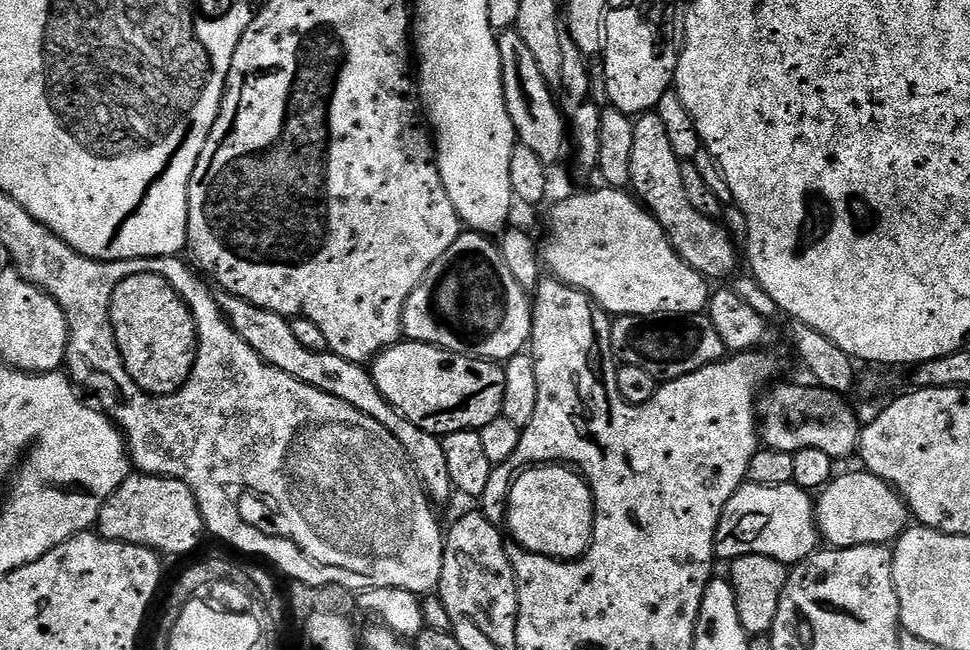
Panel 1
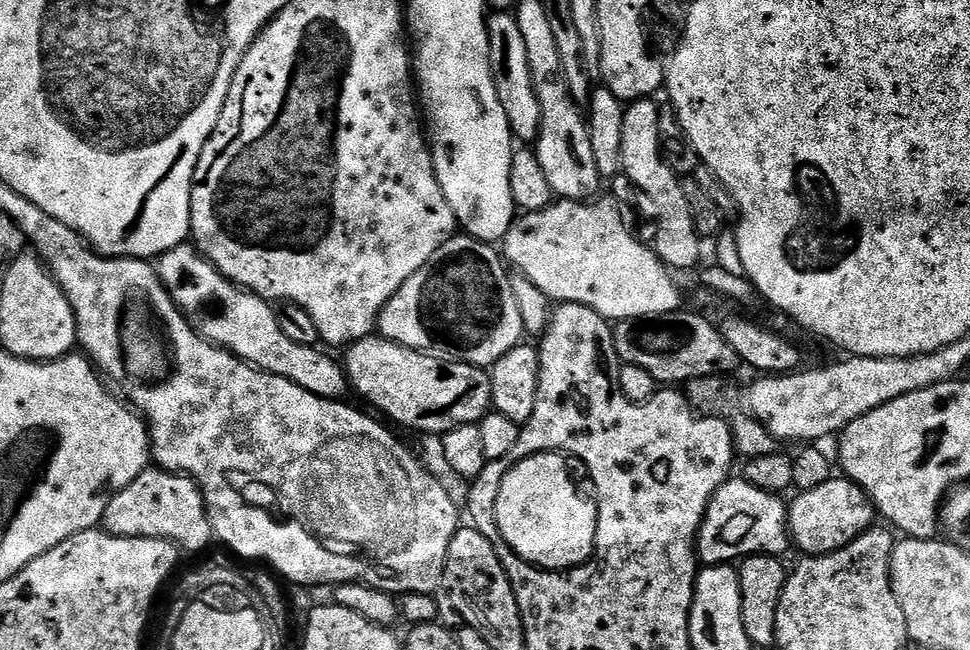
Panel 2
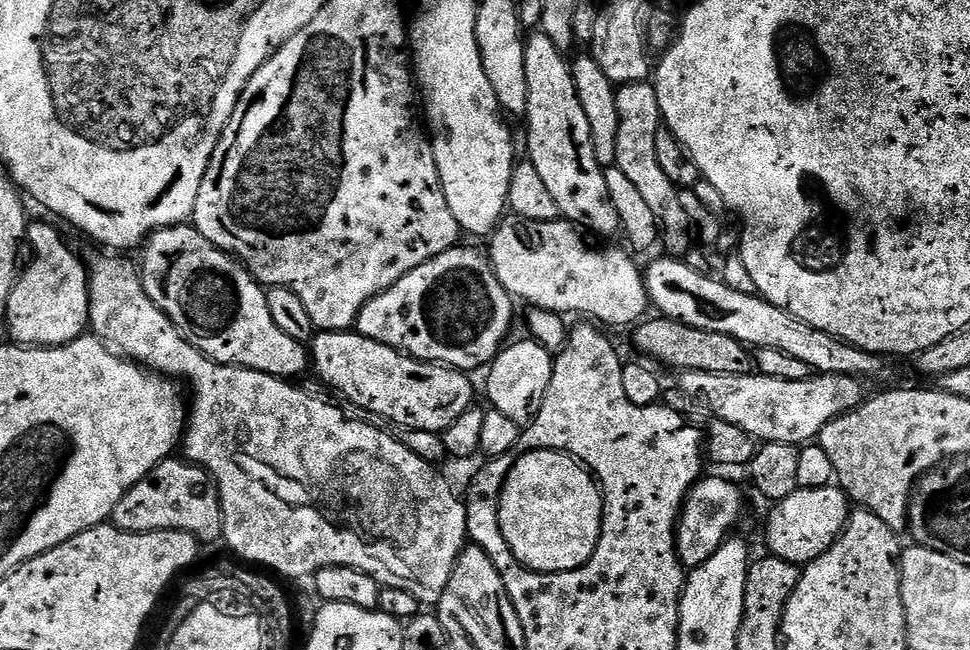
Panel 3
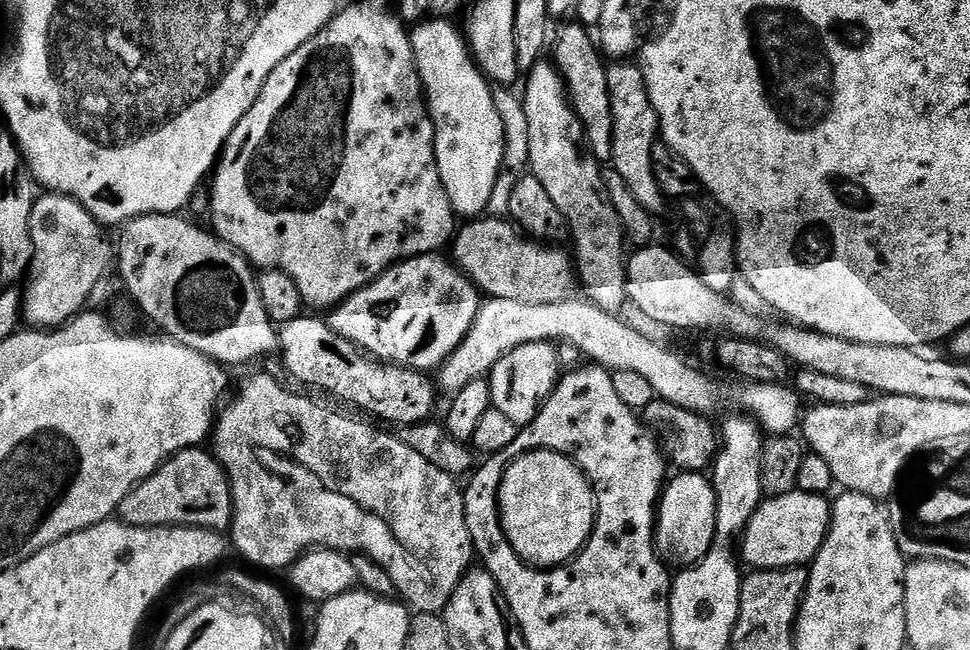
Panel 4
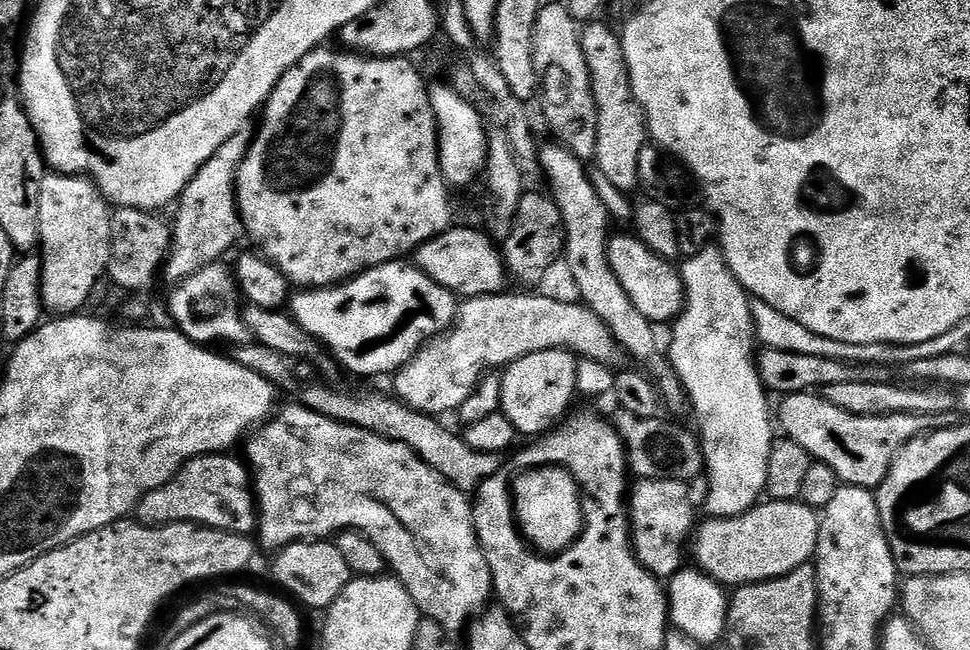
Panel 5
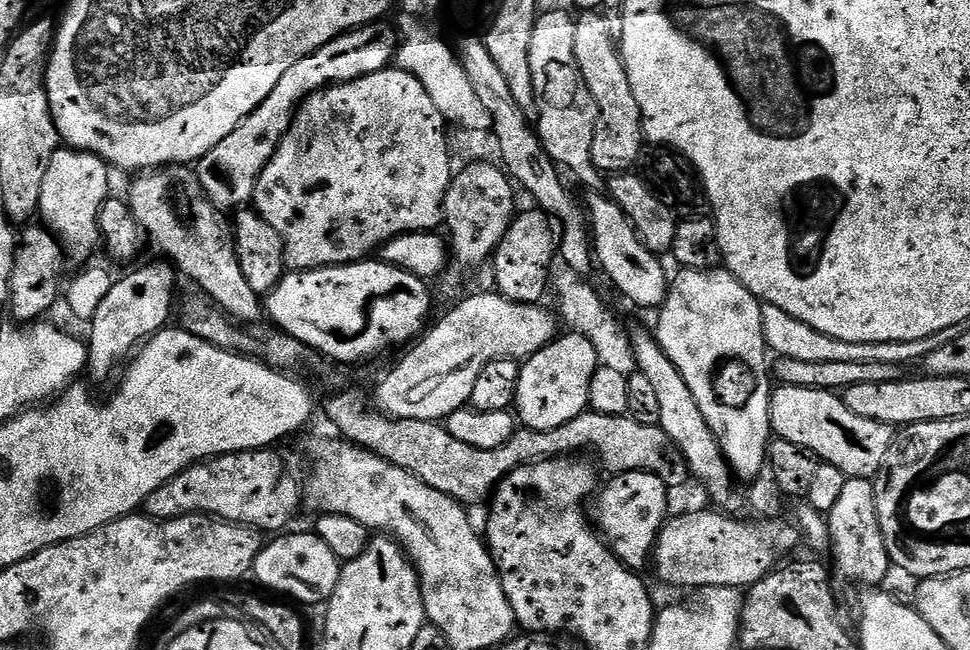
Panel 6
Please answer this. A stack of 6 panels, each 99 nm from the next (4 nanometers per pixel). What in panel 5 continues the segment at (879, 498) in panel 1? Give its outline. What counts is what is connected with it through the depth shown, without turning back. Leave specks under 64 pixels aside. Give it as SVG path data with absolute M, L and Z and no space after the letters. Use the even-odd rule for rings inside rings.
M768 500L761 502L741 516L718 520L708 518L695 529L694 543L690 552L696 555L695 567L712 580L725 586L757 584L798 570L798 566L809 563L816 555L820 518L817 509L806 506L800 500Z

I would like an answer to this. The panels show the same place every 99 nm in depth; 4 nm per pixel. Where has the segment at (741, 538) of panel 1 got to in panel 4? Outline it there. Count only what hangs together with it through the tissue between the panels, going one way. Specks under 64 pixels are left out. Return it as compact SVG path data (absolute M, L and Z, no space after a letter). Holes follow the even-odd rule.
M680 472L674 476L665 483L656 509L656 553L665 564L672 566L676 563L677 569L683 570L700 564L712 548L712 539L716 537L716 492L705 473Z

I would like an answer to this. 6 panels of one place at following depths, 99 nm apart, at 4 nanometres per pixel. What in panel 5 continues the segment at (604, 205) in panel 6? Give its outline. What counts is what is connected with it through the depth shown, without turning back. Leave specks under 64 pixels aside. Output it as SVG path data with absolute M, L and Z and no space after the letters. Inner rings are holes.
M613 235L608 242L608 257L614 274L618 274L618 282L622 282L622 290L630 294L630 302L634 302L634 306L638 306L638 310L642 310L653 325L667 325L683 312L684 281L679 271L669 261L651 252L635 235Z

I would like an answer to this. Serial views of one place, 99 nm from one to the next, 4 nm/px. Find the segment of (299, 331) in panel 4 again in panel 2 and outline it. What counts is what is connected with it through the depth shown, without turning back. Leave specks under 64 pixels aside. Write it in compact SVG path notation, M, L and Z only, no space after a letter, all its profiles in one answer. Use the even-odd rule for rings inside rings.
M373 334L355 340L353 344L347 345L345 356L342 356L342 365L345 374L348 376L348 382L353 393L357 392L364 400L369 400L374 407L380 412L385 412L393 425L401 424L404 428L413 428L416 432L436 432L435 434L443 434L454 430L458 426L466 426L467 424L479 424L483 416L487 416L492 408L492 377L483 368L475 368L473 364L463 364L457 360L438 360L434 356L428 356L424 352L416 352L413 348L404 348L400 344L394 343L392 340L385 340L379 334Z

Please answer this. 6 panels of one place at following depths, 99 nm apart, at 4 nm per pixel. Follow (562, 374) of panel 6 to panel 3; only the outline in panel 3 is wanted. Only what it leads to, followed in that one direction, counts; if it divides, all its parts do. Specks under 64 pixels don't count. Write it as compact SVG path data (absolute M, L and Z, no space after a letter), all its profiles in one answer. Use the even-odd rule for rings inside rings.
M523 338L517 344L509 343L500 349L495 360L487 365L488 372L488 400L495 411L506 414L506 418L518 422L522 426L531 424L533 418L538 414L538 410L542 406L542 402L546 398L546 390L550 386L550 378L552 377L552 361L553 353L547 352L541 344L531 338Z

